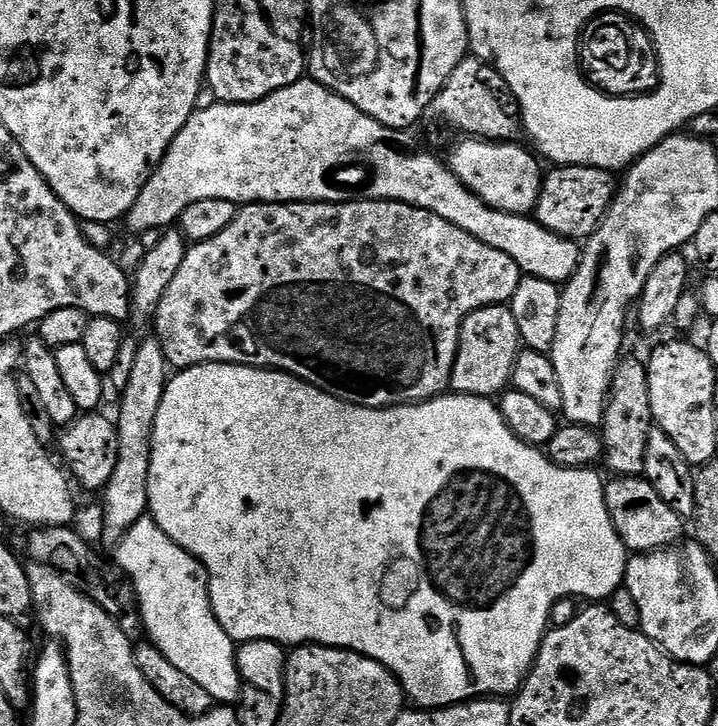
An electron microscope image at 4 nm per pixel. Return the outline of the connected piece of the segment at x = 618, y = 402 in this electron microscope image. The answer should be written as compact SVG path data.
M621 359L612 376L612 389L608 391L608 405L604 411L602 439L604 441L603 463L608 463L613 477L644 475L646 442L654 430L650 410L650 386L645 361Z

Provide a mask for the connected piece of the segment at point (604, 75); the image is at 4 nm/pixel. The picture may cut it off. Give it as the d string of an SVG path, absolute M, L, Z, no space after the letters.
M608 14L595 17L595 27L604 28L601 32L588 30L581 35L580 70L591 87L597 88L605 96L620 98L633 91L632 79L642 75L648 63L653 63L654 41L635 19L611 20L610 17Z

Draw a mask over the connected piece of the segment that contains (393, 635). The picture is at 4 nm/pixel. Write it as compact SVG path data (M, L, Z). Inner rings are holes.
M199 364L199 365L198 365L198 366L194 366L194 367L193 367L193 368L185 368L185 369L183 369L183 370L180 370L180 371L177 371L177 372L176 372L176 373L175 373L175 375L173 375L173 376L172 376L172 377L171 377L171 379L169 379L169 381L168 381L168 385L167 385L167 386L166 386L166 390L165 390L165 391L164 391L164 397L163 397L163 398L162 398L162 406L158 406L158 418L157 418L157 419L156 419L156 421L155 421L155 422L154 422L154 434L153 434L153 435L152 435L152 457L151 457L151 458L150 458L150 482L149 482L149 483L148 483L148 512L149 512L149 513L150 513L150 515L151 515L151 518L152 518L152 520L153 520L153 521L154 521L154 522L155 522L155 523L156 523L156 525L157 525L157 526L159 526L159 528L160 528L160 529L161 529L161 530L162 530L162 531L164 531L164 533L165 533L165 534L166 534L166 535L167 535L167 536L168 536L168 537L170 537L170 539L172 539L172 540L173 540L173 541L174 541L174 542L178 542L178 546L182 546L182 548L183 548L183 549L184 549L184 550L186 550L186 551L187 551L187 552L189 552L189 553L190 553L190 554L191 554L191 556L193 556L193 558L195 558L195 560L196 560L196 561L198 561L198 562L199 562L199 563L200 563L200 564L201 564L201 566L202 566L202 567L204 567L204 568L205 568L205 569L206 569L206 571L208 571L208 589L209 589L209 590L210 590L210 598L211 598L211 599L212 599L212 609L213 609L213 610L214 610L214 614L215 614L215 615L216 615L216 617L217 617L217 618L218 618L218 622L219 622L219 623L220 623L220 625L221 625L221 626L222 626L222 630L226 630L226 634L230 634L230 638L231 638L231 639L232 639L232 640L235 640L235 641L237 641L237 642L243 642L243 641L245 641L245 640L273 640L273 641L274 641L274 642L278 642L278 643L279 643L279 644L283 644L283 645L285 645L285 646L299 646L299 645L302 645L302 644L325 644L325 645L326 645L326 647L328 647L328 648L346 648L346 649L348 649L348 651L350 651L350 652L357 652L357 653L358 653L358 654L362 654L362 655L363 655L363 656L369 656L369 658L371 658L371 659L372 659L372 660L377 660L377 661L378 661L378 663L379 663L379 664L381 664L381 665L382 665L382 666L386 666L386 667L387 667L387 668L389 668L389 670L391 670L391 672L392 672L392 673L393 673L393 674L395 674L395 675L396 675L396 679L397 679L397 680L399 680L399 681L400 681L400 684L401 684L401 685L402 685L402 686L403 686L403 687L404 687L404 695L405 695L405 697L407 697L407 699L408 699L408 700L409 700L409 701L411 701L411 703L412 703L412 700L413 700L413 702L414 702L414 703L416 703L416 704L413 704L413 705L415 705L415 707L416 707L416 708L417 708L417 709L420 709L420 710L431 710L431 709L434 709L434 708L448 708L448 707L449 707L449 706L450 706L450 705L451 705L451 704L462 704L462 703L465 703L465 702L467 702L467 701L469 701L469 700L475 700L475 699L477 699L477 698L508 698L508 697L511 697L511 696L512 696L512 695L513 695L513 694L515 694L515 693L517 693L517 692L519 692L519 690L520 690L520 685L521 685L521 684L523 684L523 682L524 682L524 680L525 680L525 679L526 679L526 678L527 678L527 677L528 677L528 672L529 672L529 670L530 670L530 669L532 669L532 663L533 663L533 662L534 662L534 661L535 661L535 660L536 660L536 655L537 655L537 654L539 654L539 652L540 652L540 643L541 643L541 642L543 642L543 640L544 640L544 638L545 638L545 635L546 635L546 633L547 633L547 632L548 632L548 631L549 631L549 628L550 628L550 623L549 623L549 624L548 624L548 619L550 619L550 618L551 618L551 616L552 616L552 607L554 607L554 606L555 606L555 604L556 604L556 603L558 603L558 602L559 602L559 600L564 600L564 599L566 599L566 598L567 598L567 596L585 596L585 598L586 598L586 599L588 599L588 602L604 602L604 601L607 601L607 600L608 600L608 599L609 599L609 598L611 598L611 597L612 597L612 595L613 595L613 594L614 594L614 593L615 593L615 592L617 592L617 591L618 591L618 590L619 590L619 589L620 589L620 587L621 587L621 586L622 586L622 585L623 585L623 583L624 583L624 571L625 571L625 570L626 570L626 566L627 566L627 565L628 565L628 561L629 561L629 559L630 559L630 553L629 553L629 551L628 551L628 549L627 549L627 548L625 548L625 547L624 547L624 544L623 544L623 543L622 543L622 541L621 541L621 540L620 540L620 536L619 536L619 534L617 534L617 532L616 532L616 531L615 531L615 530L614 530L614 522L613 522L613 521L612 521L612 519L611 519L611 518L610 518L610 514L609 514L609 513L608 513L608 511L607 511L607 510L606 510L606 502L605 502L605 501L604 501L604 489L605 489L605 485L604 485L604 484L603 484L603 483L602 483L602 480L601 480L601 484L600 484L600 476L599 476L599 474L598 474L598 473L596 473L596 470L593 470L593 469L592 469L592 468L563 468L563 467L562 467L562 466L558 466L558 465L557 465L557 464L555 464L555 462L553 462L553 461L552 461L552 460L551 460L551 459L550 459L550 457L549 457L549 456L547 456L547 454L545 454L545 453L544 453L544 452L543 452L543 451L541 451L541 449L540 449L540 448L539 448L539 447L537 447L537 445L535 445L535 444L527 444L527 443L526 443L526 442L522 442L522 441L521 441L521 440L520 440L520 439L518 439L518 437L517 437L517 436L516 436L516 435L514 435L514 434L513 434L513 432L512 432L512 431L511 431L511 430L510 430L510 426L509 426L509 425L508 425L508 423L507 423L507 422L506 422L506 418L505 418L505 417L504 417L504 415L503 415L503 414L501 414L501 413L500 413L500 409L499 409L499 407L498 407L498 404L497 404L497 401L496 401L496 400L495 400L495 399L492 399L492 398L489 398L489 397L486 397L486 396L467 396L467 395L466 395L466 394L462 394L462 393L461 393L461 392L458 392L458 393L455 393L455 394L445 394L445 395L443 395L443 396L436 396L436 397L434 397L434 398L433 398L433 399L432 399L432 400L424 400L424 401L423 401L423 402L421 402L421 403L420 403L420 404L399 404L399 405L398 405L398 406L394 406L394 407L393 407L393 408L363 408L363 407L362 407L362 406L358 406L358 405L357 405L357 404L351 404L351 403L350 403L350 402L346 402L346 401L345 401L345 400L339 400L339 399L338 399L338 398L334 398L334 397L333 397L333 396L331 396L331 395L330 395L330 394L326 394L326 393L325 393L325 392L324 392L324 391L323 391L323 390L321 390L321 388L315 388L315 386L313 386L313 384L307 384L307 383L306 383L306 381L305 381L305 380L300 380L300 379L299 379L299 378L298 378L298 377L297 377L297 376L291 376L291 375L290 375L290 374L289 374L289 372L278 372L278 371L275 371L275 370L269 370L269 369L267 369L267 368L251 368L251 367L250 367L250 366L246 366L246 365L245 365L245 364Z

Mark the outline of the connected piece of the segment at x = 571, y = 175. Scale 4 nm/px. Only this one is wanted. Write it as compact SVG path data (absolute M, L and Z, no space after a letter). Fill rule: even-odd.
M556 166L551 171L549 176L547 173L543 177L540 185L540 197L534 209L534 219L554 234L583 242L604 221L604 213L608 211L608 207L612 204L612 197L618 191L614 180L612 184L613 173L603 168L587 168L586 166Z

